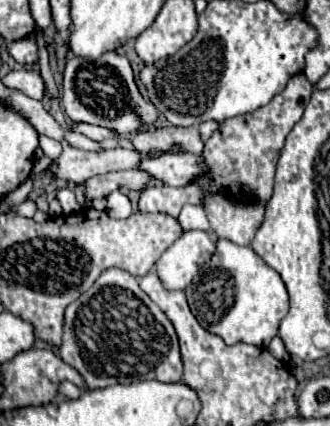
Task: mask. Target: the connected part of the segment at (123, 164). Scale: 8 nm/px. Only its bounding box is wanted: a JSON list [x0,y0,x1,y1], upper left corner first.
[51,143,163,183]

